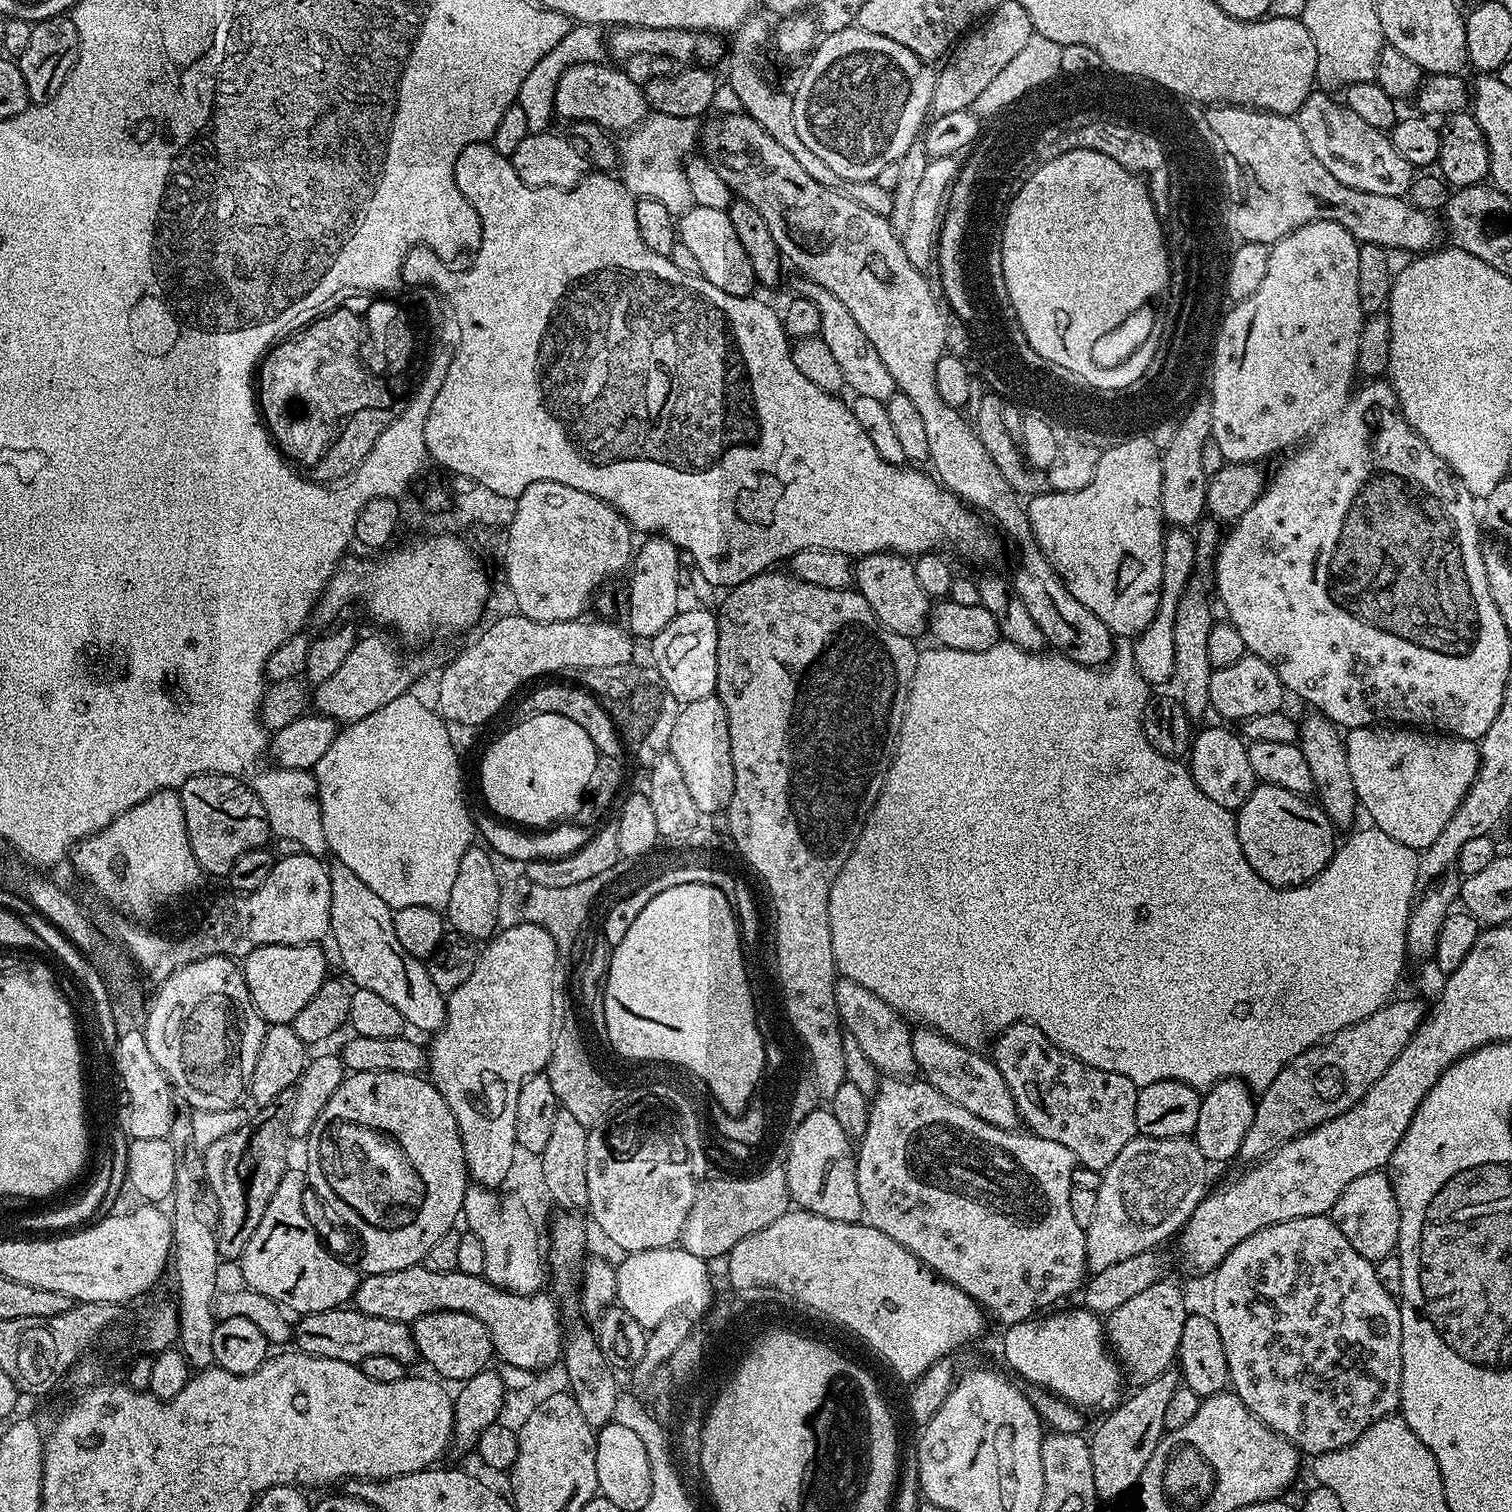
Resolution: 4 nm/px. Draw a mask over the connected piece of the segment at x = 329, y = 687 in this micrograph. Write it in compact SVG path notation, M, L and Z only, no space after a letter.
M361 635L337 672L326 678L326 682L315 685L310 704L319 715L347 726L374 714L374 710L382 710L386 702L394 702L394 698L411 689L408 687L419 678L424 664L416 656L407 656L399 648L401 645L391 635L388 636Z

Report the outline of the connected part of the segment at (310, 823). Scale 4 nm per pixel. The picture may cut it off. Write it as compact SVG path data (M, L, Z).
M279 766L271 767L250 780L252 791L255 792L266 810L271 835L289 840L290 843L296 844L292 846L309 852L312 856L323 857L328 852L328 844L324 841L315 775L311 771L303 772Z

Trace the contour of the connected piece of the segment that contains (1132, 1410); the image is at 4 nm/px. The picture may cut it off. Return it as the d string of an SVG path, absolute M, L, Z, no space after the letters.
M1169 1370L1158 1374L1150 1382L1139 1385L1132 1397L1121 1399L1115 1408L1096 1428L1096 1433L1090 1436L1092 1445L1092 1461L1094 1462L1094 1490L1101 1501L1116 1500L1133 1491L1142 1478L1142 1470L1146 1470L1146 1462L1150 1462L1150 1454L1158 1446L1160 1437L1166 1429L1166 1405L1174 1390L1182 1387L1182 1377L1179 1371Z

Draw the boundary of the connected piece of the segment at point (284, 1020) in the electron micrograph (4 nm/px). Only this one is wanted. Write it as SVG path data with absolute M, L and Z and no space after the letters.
M320 944L298 946L261 946L243 957L244 981L258 1014L268 1024L291 1024L292 1020L314 998L318 986L329 979L328 956Z

